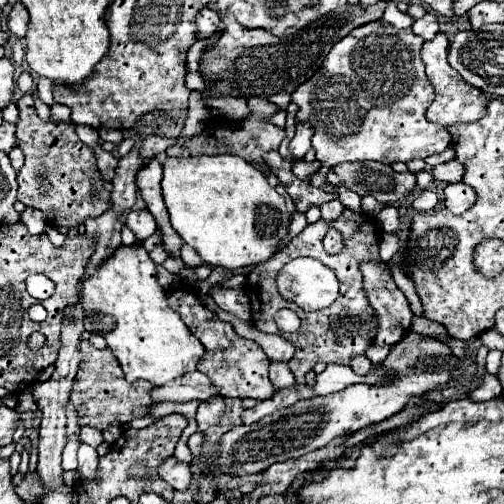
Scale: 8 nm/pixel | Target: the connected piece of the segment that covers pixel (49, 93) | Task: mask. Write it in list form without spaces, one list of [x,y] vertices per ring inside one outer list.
[[[45,77],[39,79],[39,83],[37,83],[37,93],[39,93],[39,99],[41,99],[43,103],[47,103],[47,105],[53,103],[53,83],[51,83],[49,79],[45,79]]]

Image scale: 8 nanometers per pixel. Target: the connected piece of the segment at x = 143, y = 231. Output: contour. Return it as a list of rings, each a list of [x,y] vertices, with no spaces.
[[[135,209],[135,211],[131,211],[127,215],[127,219],[125,219],[125,225],[135,233],[135,237],[139,241],[145,241],[157,229],[157,223],[155,223],[153,215],[147,209]]]

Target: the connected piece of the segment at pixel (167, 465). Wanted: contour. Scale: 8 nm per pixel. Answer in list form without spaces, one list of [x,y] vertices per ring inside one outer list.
[[[169,457],[165,459],[163,465],[159,465],[159,475],[175,489],[175,491],[187,491],[191,481],[193,481],[193,475],[191,475],[191,469],[187,463],[179,463],[175,461],[175,457]]]

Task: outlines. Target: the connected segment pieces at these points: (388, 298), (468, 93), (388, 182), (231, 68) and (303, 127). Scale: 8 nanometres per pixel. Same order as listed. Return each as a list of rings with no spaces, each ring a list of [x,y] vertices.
[[[367,261],[361,263],[361,271],[363,287],[379,321],[375,345],[395,345],[411,327],[413,313],[409,301],[393,283],[387,265],[381,267],[375,261]]]
[[[437,33],[435,39],[425,41],[423,49],[421,49],[421,59],[425,63],[425,73],[427,73],[433,89],[435,89],[435,95],[437,95],[435,101],[427,109],[427,119],[433,121],[433,123],[439,123],[439,125],[477,121],[485,113],[485,103],[481,103],[483,93],[479,89],[469,87],[467,83],[463,83],[463,77],[449,65],[447,51],[449,51],[449,41],[443,33]]]
[[[339,163],[331,169],[341,183],[357,195],[373,195],[377,201],[391,205],[395,195],[407,195],[415,189],[415,173],[395,173],[389,165],[367,163]]]
[[[379,1],[375,5],[369,5],[363,9],[361,5],[347,5],[339,11],[333,11],[325,15],[323,19],[317,19],[305,27],[305,31],[297,31],[295,35],[287,37],[275,37],[265,29],[245,29],[239,25],[231,15],[223,19],[223,33],[219,37],[219,43],[211,47],[211,51],[203,51],[199,61],[199,75],[203,77],[203,83],[207,87],[201,93],[203,103],[207,105],[207,99],[213,97],[253,97],[253,95],[273,95],[273,93],[293,93],[301,83],[305,83],[313,71],[317,71],[331,51],[331,47],[349,35],[355,27],[365,25],[369,21],[377,21],[383,15],[385,5]]]
[[[297,123],[297,133],[289,145],[289,151],[295,159],[303,159],[305,153],[311,149],[311,137],[313,137],[311,127],[307,123]]]

